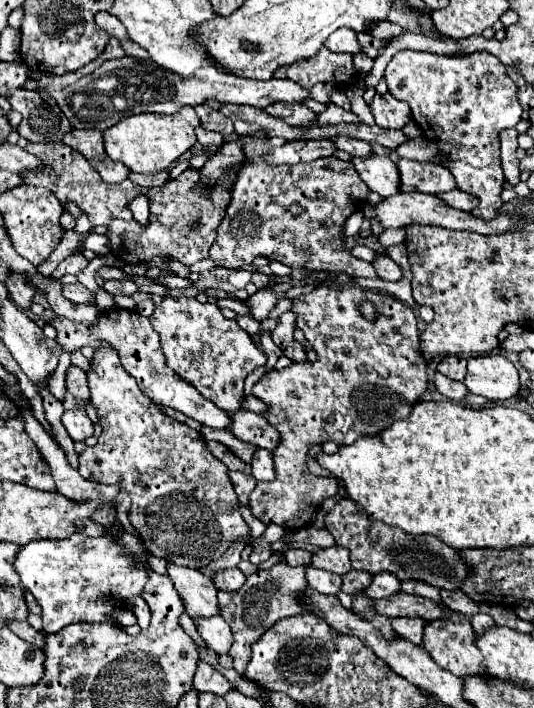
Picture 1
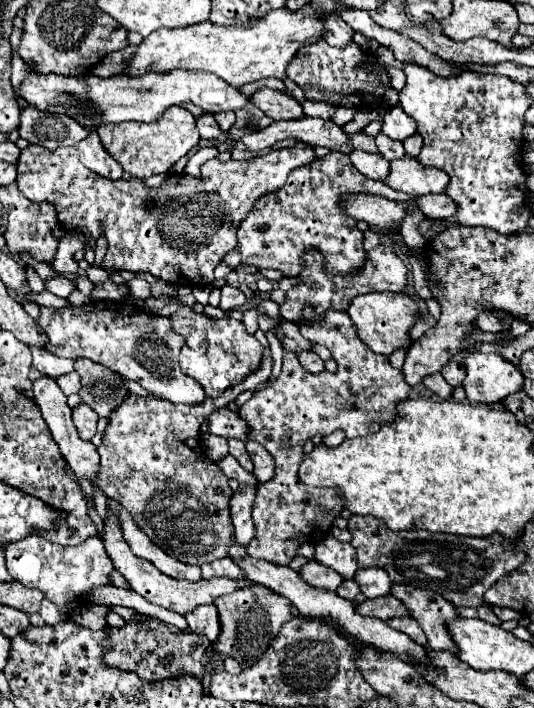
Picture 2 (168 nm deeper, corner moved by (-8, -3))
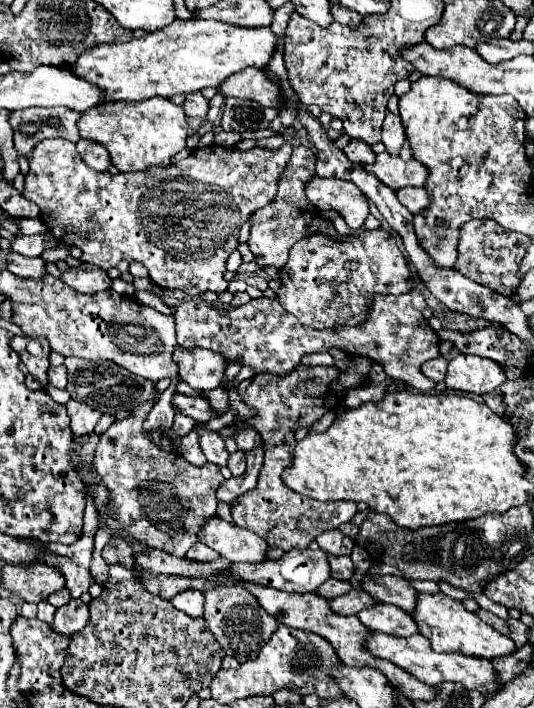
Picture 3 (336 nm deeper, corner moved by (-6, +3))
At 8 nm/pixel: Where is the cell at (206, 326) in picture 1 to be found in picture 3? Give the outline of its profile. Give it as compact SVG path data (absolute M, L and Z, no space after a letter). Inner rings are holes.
M176 348L174 362L178 364L180 378L194 390L214 390L222 384L228 360L224 354L202 348Z

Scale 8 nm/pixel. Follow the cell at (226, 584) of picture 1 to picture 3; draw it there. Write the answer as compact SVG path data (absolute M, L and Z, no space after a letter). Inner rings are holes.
M200 544L198 546L192 546L188 552L186 552L186 558L188 560L196 560L196 562L212 562L212 560L218 560L218 552L216 550L210 550L208 546Z

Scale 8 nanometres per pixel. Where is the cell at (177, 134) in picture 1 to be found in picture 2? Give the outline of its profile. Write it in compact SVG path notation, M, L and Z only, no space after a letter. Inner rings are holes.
M180 106L168 108L158 120L150 124L144 124L144 122L100 124L96 132L102 140L102 146L108 150L108 154L114 160L120 162L124 172L138 176L138 178L150 178L154 174L168 174L170 166L174 166L182 156L186 156L200 140L196 132L194 116Z

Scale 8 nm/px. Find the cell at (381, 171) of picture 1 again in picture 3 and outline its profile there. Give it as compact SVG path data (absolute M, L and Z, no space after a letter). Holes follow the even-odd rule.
M350 140L350 144L344 148L344 154L352 160L352 162L358 162L362 166L366 164L372 164L376 154L372 152L372 148L366 144L366 142L358 142L358 140Z

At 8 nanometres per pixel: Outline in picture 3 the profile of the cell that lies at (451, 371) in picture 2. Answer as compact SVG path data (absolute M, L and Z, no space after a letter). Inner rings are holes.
M438 356L438 358L428 360L428 362L422 364L422 372L434 382L444 382L446 370L448 370L448 360L444 356Z

